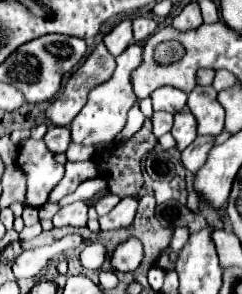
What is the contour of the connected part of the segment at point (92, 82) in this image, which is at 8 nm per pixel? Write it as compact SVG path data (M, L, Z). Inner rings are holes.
M99 42L97 48L79 66L79 70L69 76L57 98L47 106L45 116L51 120L51 124L69 126L71 120L79 114L79 110L85 106L89 90L109 80L115 67L115 58L109 54L105 44Z

